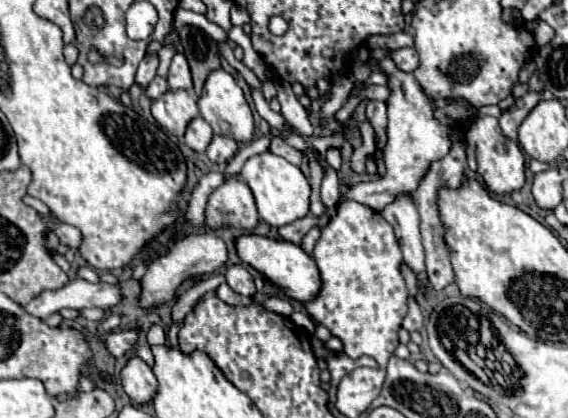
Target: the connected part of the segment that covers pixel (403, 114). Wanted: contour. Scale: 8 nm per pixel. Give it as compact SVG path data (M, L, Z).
M392 59L380 61L382 69L388 73L390 81L390 97L388 97L388 145L384 149L386 159L386 175L376 177L368 183L356 183L346 193L340 195L340 201L358 201L374 211L382 211L386 205L396 201L400 195L414 195L416 185L424 179L424 173L428 173L430 163L442 159L448 155L448 151L454 145L454 139L450 135L450 127L436 119L434 105L422 91L420 83L412 77L412 73L404 73L396 69Z

